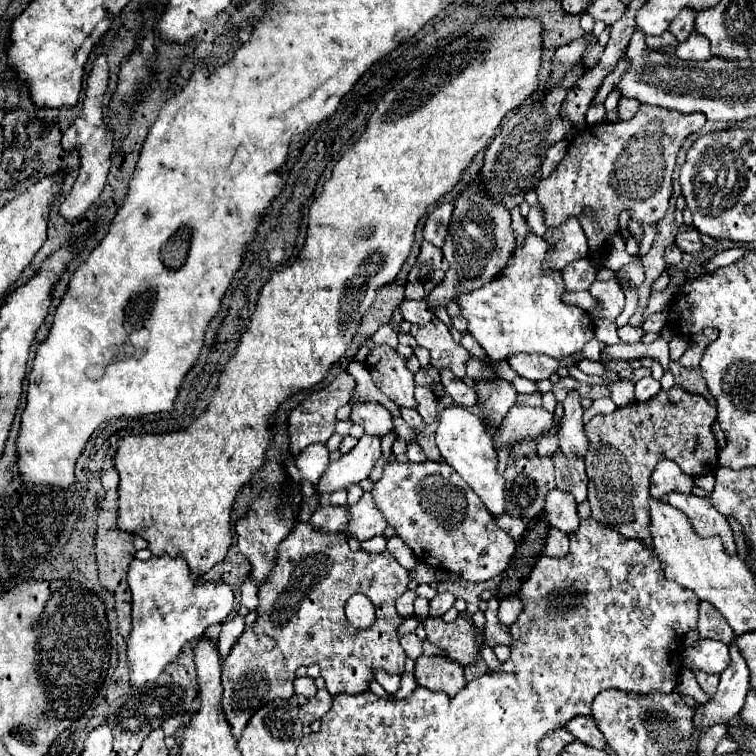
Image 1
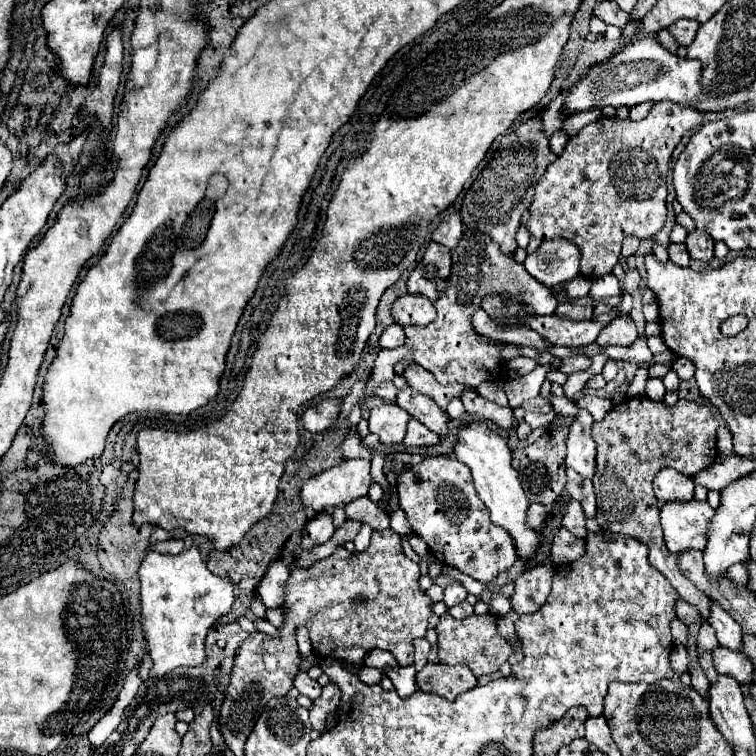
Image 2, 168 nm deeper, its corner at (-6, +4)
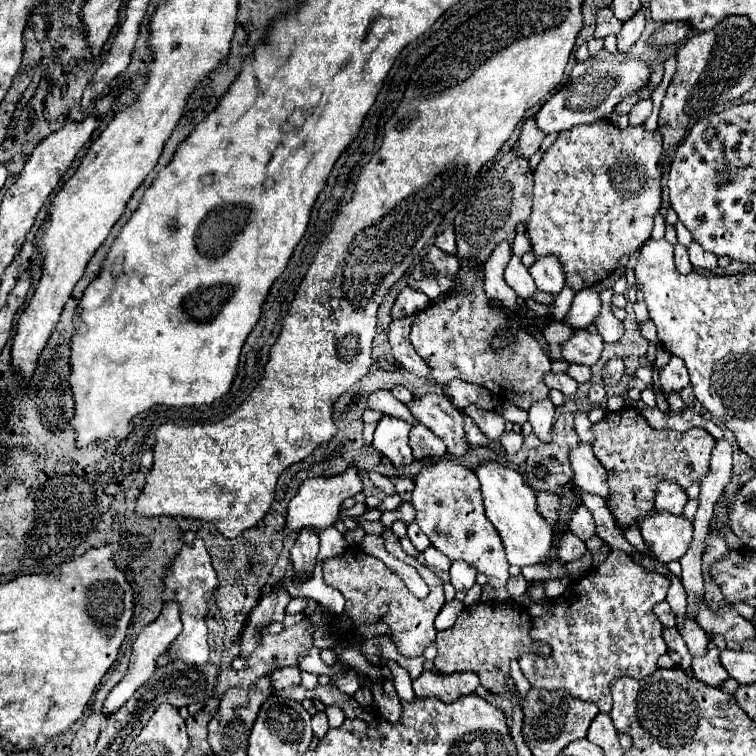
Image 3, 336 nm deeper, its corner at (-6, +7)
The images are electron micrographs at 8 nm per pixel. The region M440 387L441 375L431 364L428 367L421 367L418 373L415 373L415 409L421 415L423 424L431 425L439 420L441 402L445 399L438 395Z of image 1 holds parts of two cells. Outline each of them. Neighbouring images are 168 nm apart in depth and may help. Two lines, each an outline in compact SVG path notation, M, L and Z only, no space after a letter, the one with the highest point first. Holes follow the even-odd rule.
M429 364L428 367L421 367L418 373L415 373L415 386L425 387L437 395L439 401L444 401L443 396L438 395L438 389L441 387L441 375L436 367Z
M415 386L413 394L417 403L415 409L421 415L423 424L431 425L439 420L441 401L437 399L437 395L428 388L419 386Z

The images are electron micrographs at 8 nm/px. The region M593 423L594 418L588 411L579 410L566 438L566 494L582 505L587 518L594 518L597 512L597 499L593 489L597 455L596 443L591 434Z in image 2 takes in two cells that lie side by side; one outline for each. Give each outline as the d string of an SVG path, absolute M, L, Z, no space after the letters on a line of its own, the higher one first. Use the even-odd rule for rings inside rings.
M579 410L566 438L565 456L565 466L574 469L584 479L591 480L595 475L597 455L596 443L591 434L593 423L594 418L588 411Z
M567 466L566 475L566 494L571 500L578 501L582 505L585 517L594 518L597 512L597 499L593 489L593 480L584 479L581 475L577 475L574 469Z

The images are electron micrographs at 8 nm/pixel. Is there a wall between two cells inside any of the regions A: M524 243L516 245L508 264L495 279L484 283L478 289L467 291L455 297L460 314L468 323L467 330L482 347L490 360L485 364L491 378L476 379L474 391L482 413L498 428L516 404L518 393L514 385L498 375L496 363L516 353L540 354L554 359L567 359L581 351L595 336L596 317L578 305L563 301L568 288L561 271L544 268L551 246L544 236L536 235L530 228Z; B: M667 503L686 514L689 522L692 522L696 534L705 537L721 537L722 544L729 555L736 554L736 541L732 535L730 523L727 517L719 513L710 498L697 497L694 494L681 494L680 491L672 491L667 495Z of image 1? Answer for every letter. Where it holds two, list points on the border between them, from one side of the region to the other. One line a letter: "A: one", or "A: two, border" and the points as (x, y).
A: one
B: one

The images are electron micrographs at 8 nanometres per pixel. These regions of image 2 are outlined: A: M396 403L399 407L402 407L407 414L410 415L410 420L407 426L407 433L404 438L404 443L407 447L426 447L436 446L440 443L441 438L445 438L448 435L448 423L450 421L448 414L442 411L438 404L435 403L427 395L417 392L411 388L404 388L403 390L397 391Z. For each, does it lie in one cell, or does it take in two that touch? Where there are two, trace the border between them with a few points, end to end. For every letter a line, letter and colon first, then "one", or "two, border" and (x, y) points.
A: two, border (411, 418), (415, 418), (441, 437)

